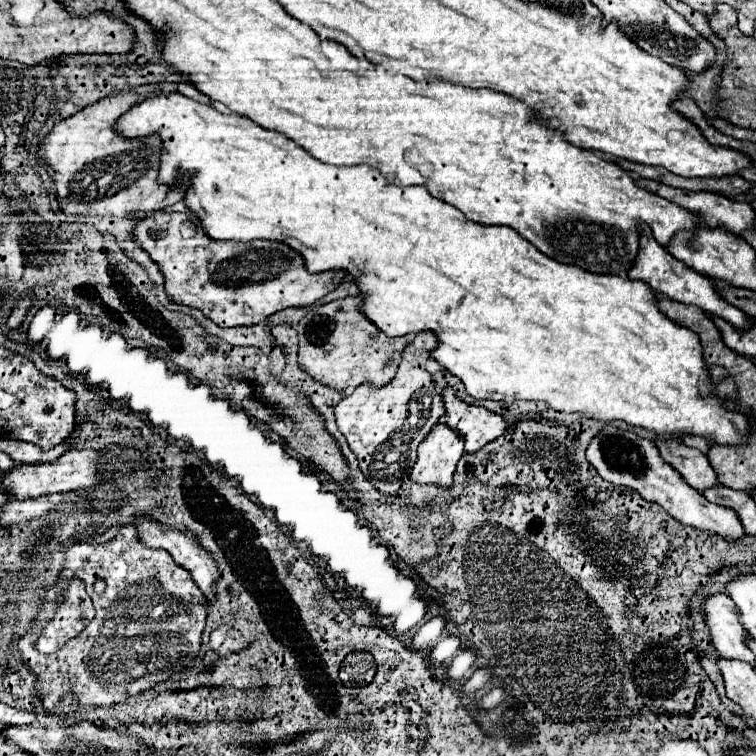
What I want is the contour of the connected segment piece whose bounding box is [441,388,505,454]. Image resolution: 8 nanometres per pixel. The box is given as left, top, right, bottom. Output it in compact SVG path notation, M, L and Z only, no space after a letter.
M445 388L441 396L447 410L445 424L463 438L467 454L475 454L487 442L495 440L505 432L503 416L493 414L483 406L465 404L463 400L455 398L455 392L451 388Z

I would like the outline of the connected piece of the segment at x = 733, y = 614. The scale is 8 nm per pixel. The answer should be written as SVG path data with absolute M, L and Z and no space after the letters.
M725 592L713 594L703 604L703 616L709 628L709 638L719 656L723 658L737 658L745 660L755 666L755 658L747 646L743 646L743 640L749 636L741 622L739 622L739 610L735 610L735 604Z

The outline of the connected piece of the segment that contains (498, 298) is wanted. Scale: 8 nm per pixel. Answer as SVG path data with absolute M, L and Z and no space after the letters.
M169 92L169 94L155 94L155 96L149 96L145 98L143 102L131 106L127 110L127 114L123 114L117 124L115 124L115 132L121 134L123 138L145 138L145 136L159 136L161 138L161 144L163 144L163 152L161 152L161 162L159 162L159 184L165 184L165 186L175 186L177 184L177 178L179 176L189 176L189 186L185 190L185 198L183 202L187 204L187 208L201 220L201 226L205 230L205 234L211 238L211 240L277 240L277 242L283 242L287 246L291 246L293 250L297 250L301 256L303 256L303 262L305 262L305 268L313 274L317 272L327 272L327 270L345 270L347 274L351 274L355 278L355 284L359 288L359 296L363 298L361 302L361 312L367 314L367 318L371 322L375 322L375 326L379 326L381 332L385 332L387 336L409 336L409 334L417 334L417 332L433 332L437 336L437 348L431 352L431 356L445 368L449 370L453 376L457 376L463 386L467 388L467 392L477 398L477 400L485 400L485 398L493 398L497 396L497 400L503 400L503 402L513 402L513 400L543 400L543 402L549 402L553 410L559 410L559 412L579 412L579 414L585 414L589 418L595 418L595 420L603 420L603 422L609 422L609 420L623 420L631 426L641 426L641 428L647 428L655 434L677 434L677 436L683 436L683 434L695 434L695 436L701 436L709 442L719 442L719 444L729 444L733 446L735 442L743 442L743 438L747 438L747 418L743 418L743 414L735 414L731 410L727 410L723 406L723 400L715 398L711 394L711 382L709 382L709 374L707 374L707 368L705 368L705 362L703 362L703 354L701 354L701 346L699 346L699 338L695 338L695 334L691 334L691 330L683 330L683 326L671 326L671 322L667 322L667 318L663 318L663 314L659 314L659 310L655 310L655 296L653 296L653 290L645 284L645 282L639 282L639 280L629 280L629 278L621 278L621 276L611 276L611 274L591 274L587 270L579 270L577 266L563 266L551 258L547 258L545 254L539 254L539 250L535 250L535 246L531 246L531 242L523 242L523 238L519 238L519 234L515 234L513 230L507 230L505 226L483 226L483 224L475 224L467 218L463 218L463 214L459 210L455 210L453 206L447 206L447 202L443 200L437 200L437 198L431 198L427 194L427 190L423 190L421 186L409 186L409 188L401 188L401 186L395 186L391 182L391 176L383 176L379 170L367 166L367 164L359 164L355 168L335 168L335 166L329 166L329 164L323 164L319 160L315 160L309 152L305 152L301 146L297 146L293 140L289 140L287 136L283 136L281 132L269 132L265 128L261 128L259 124L251 122L249 118L235 118L235 116L227 116L227 114L221 114L217 112L213 106L207 106L207 104L201 104L197 100L191 100L179 92Z

